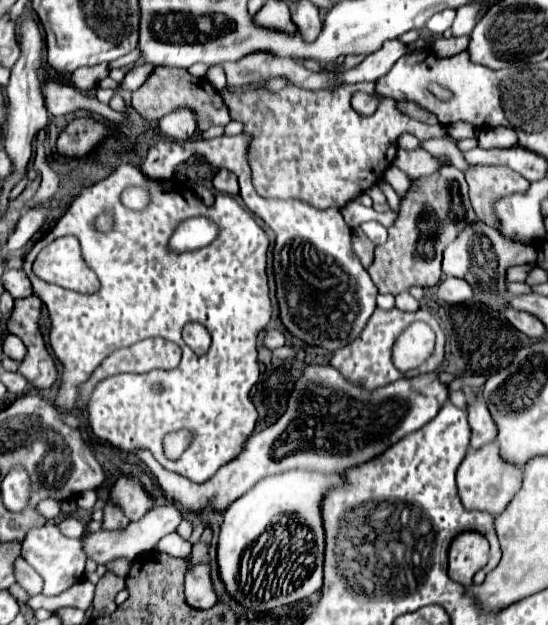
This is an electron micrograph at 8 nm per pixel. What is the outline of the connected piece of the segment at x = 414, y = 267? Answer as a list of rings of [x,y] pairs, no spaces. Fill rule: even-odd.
[[[440,168],[438,174],[422,176],[412,182],[408,194],[402,198],[402,208],[398,220],[388,228],[388,242],[376,248],[374,264],[368,268],[368,274],[372,282],[376,284],[380,294],[392,294],[398,296],[400,292],[408,290],[410,286],[422,286],[422,288],[434,288],[440,282],[440,266],[442,266],[442,252],[444,248],[458,236],[458,232],[476,222],[476,214],[468,200],[468,184],[458,168]]]

